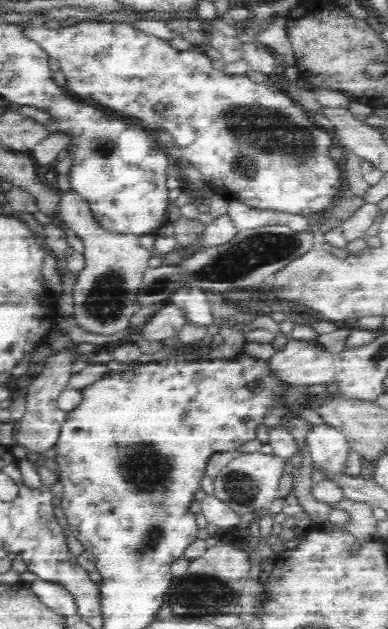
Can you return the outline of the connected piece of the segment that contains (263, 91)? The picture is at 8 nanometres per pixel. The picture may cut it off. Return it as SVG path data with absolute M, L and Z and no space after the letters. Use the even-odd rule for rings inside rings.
M87 20L68 27L59 27L58 29L50 29L45 27L45 25L33 26L33 24L25 24L25 28L22 31L27 38L30 38L47 54L48 59L52 58L59 61L61 65L60 70L63 71L67 79L67 87L71 88L75 94L79 94L79 96L84 98L91 98L91 100L101 100L99 104L103 104L109 110L115 110L115 112L121 112L121 114L127 114L127 116L135 116L135 120L143 120L145 128L159 128L161 120L165 118L165 130L173 134L173 139L177 142L177 146L183 150L185 162L191 164L193 168L197 168L202 173L202 178L211 186L211 189L225 199L241 200L244 204L253 208L275 209L279 212L287 212L304 217L314 212L329 210L338 200L342 191L341 186L344 177L341 163L329 157L329 147L335 142L334 134L332 131L325 130L321 125L318 126L314 123L311 116L303 111L303 108L299 107L292 98L287 96L284 90L279 91L267 84L256 84L246 75L232 76L220 69L215 69L212 61L203 54L202 49L184 45L182 50L178 50L171 45L172 42L146 34L128 23L105 23ZM155 102L163 102L167 106L165 116L159 116L159 114L151 112L151 106Z

